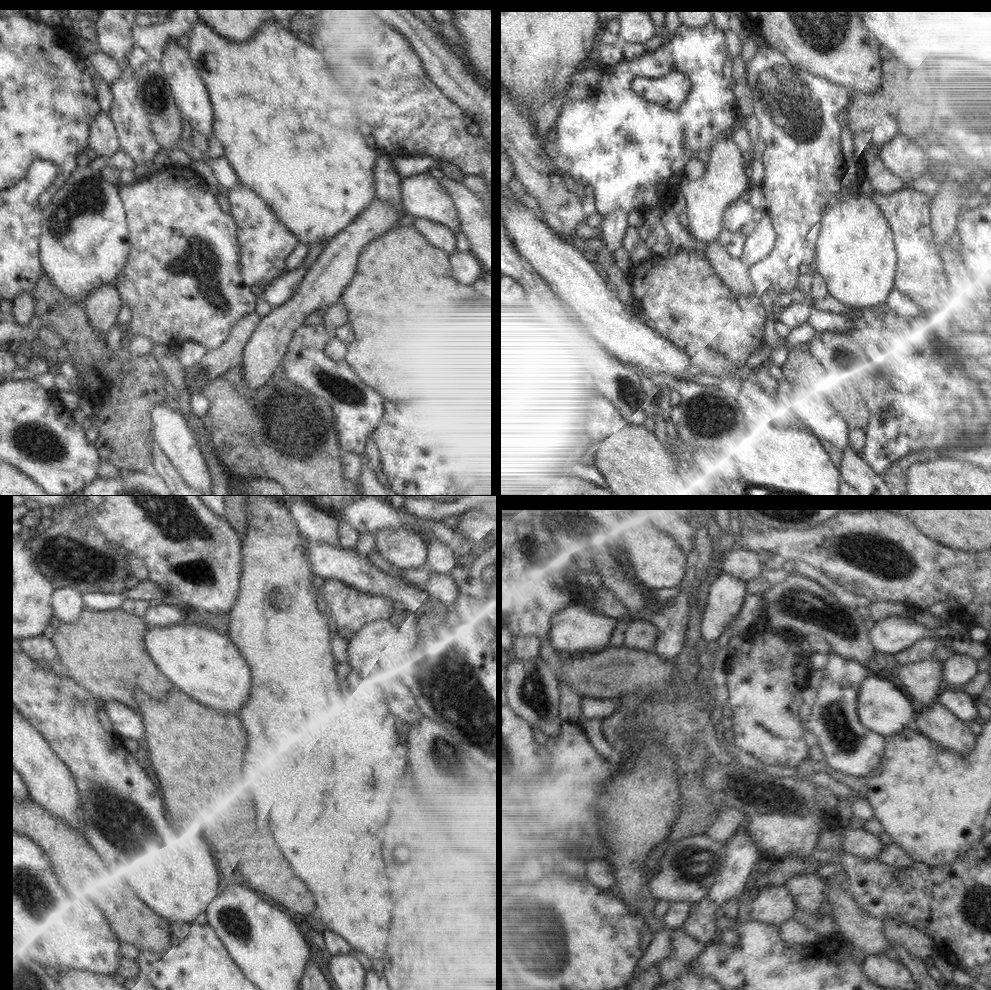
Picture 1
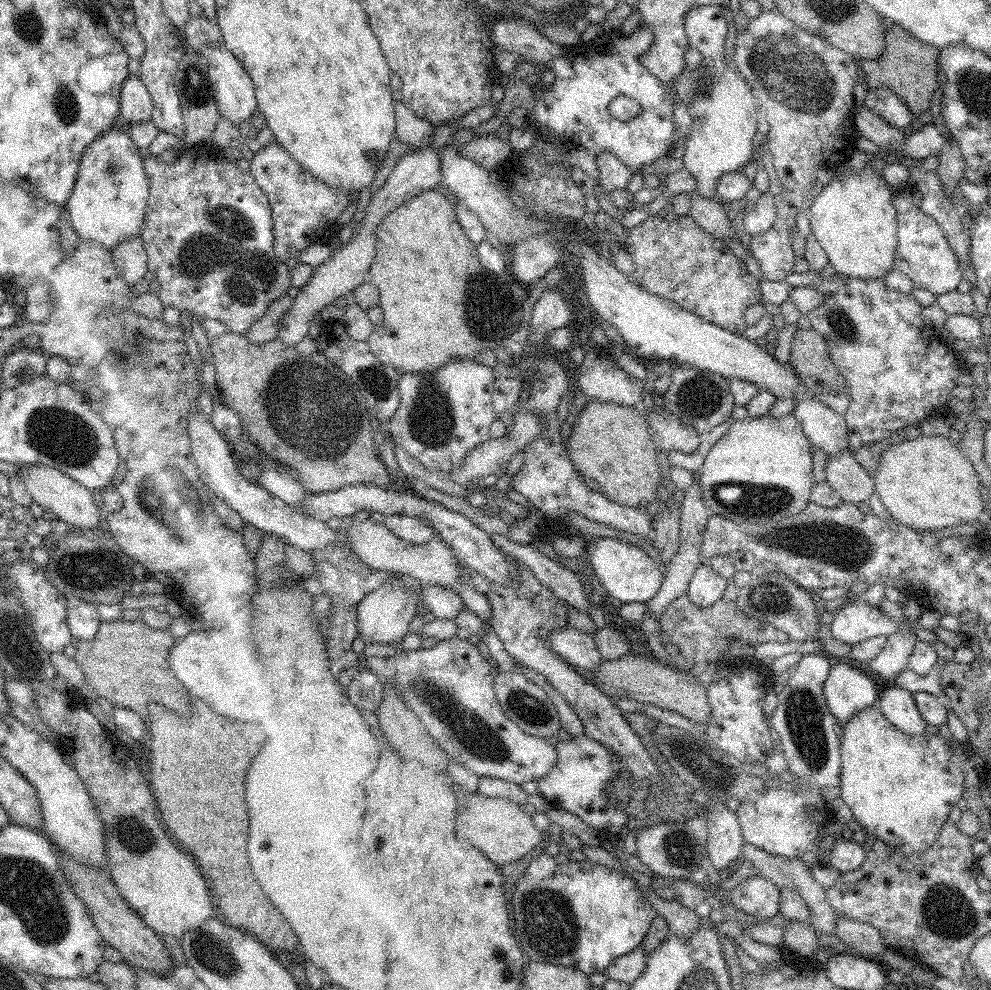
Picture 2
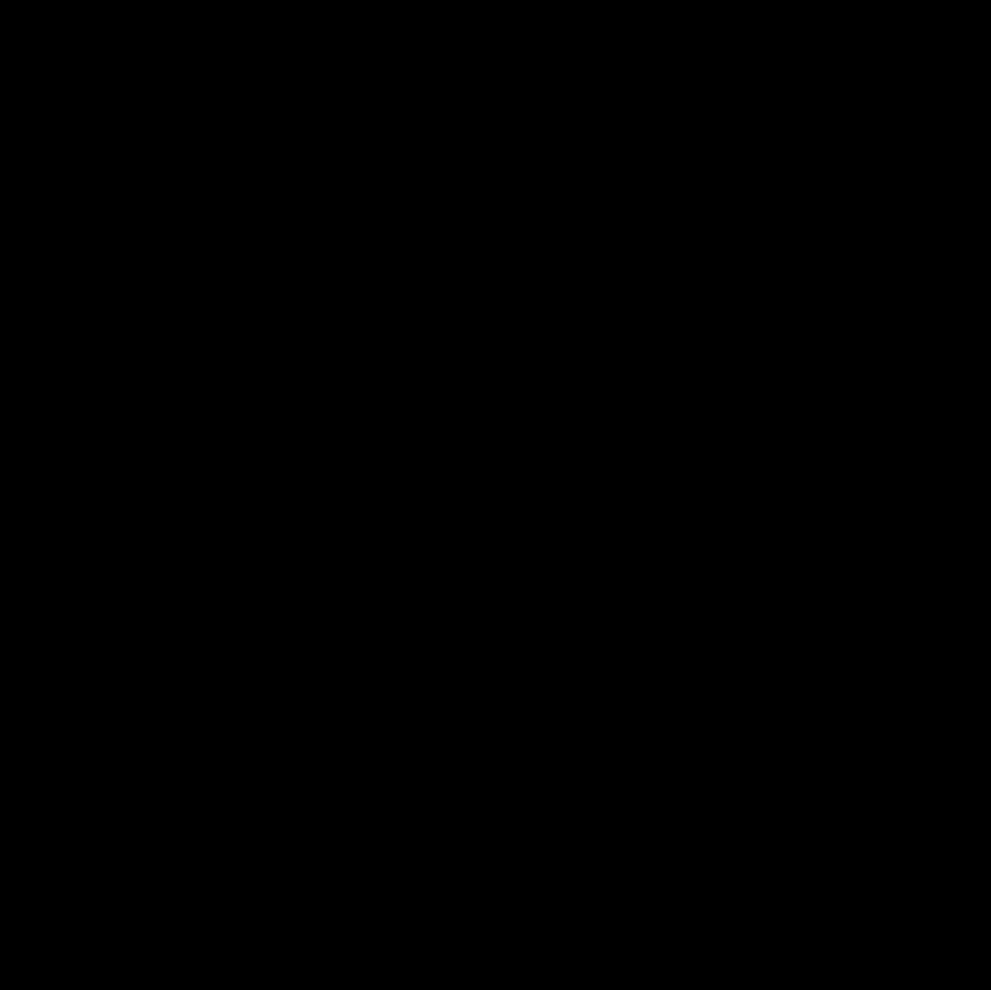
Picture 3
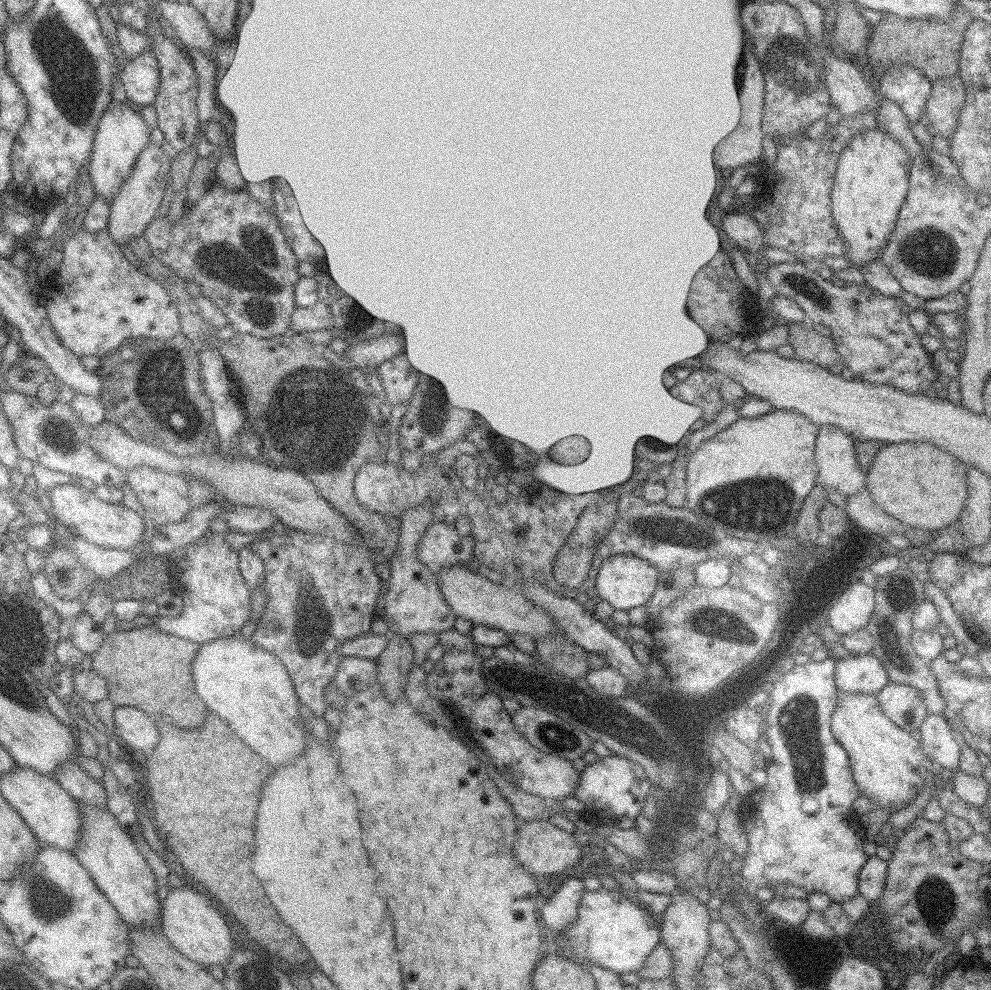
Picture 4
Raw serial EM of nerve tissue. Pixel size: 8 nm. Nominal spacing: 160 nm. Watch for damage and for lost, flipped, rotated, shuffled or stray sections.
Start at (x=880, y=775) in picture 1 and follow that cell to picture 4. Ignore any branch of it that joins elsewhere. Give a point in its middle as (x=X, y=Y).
(x=887, y=765)

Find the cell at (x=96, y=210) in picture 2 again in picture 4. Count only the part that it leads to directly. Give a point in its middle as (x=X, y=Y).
(x=121, y=135)

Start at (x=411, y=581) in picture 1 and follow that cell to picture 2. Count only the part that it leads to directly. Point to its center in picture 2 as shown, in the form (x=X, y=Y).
(x=562, y=582)

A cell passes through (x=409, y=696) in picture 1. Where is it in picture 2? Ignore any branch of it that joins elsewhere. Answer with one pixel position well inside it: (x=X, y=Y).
(x=365, y=690)

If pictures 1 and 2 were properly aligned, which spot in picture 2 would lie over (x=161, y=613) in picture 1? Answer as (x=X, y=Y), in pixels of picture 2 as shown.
(x=175, y=617)

